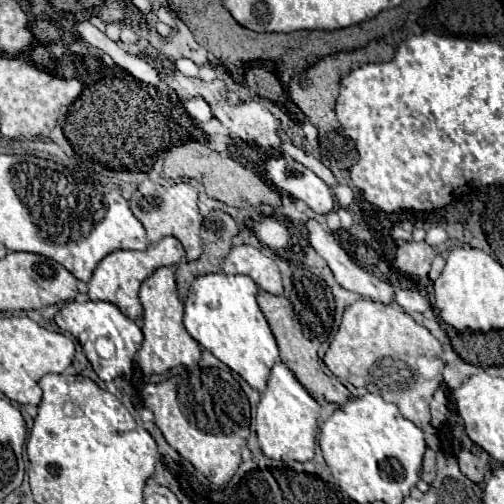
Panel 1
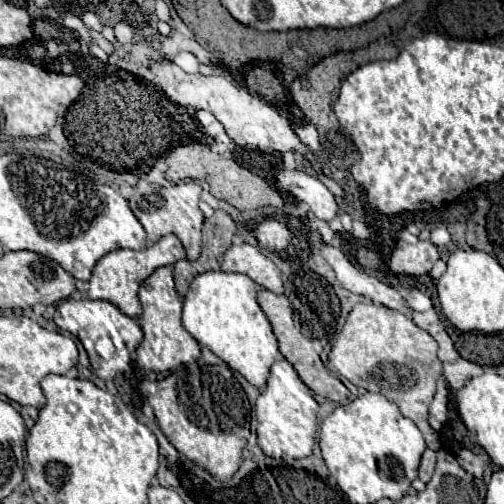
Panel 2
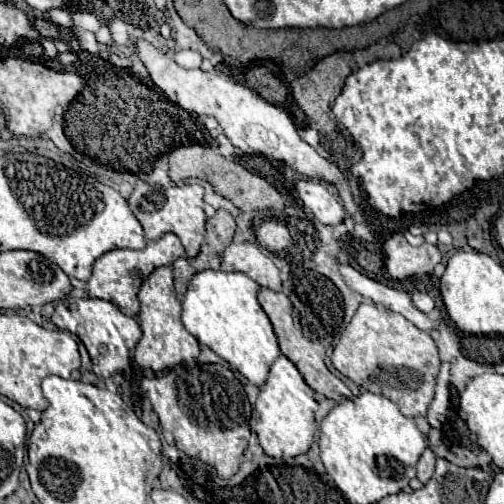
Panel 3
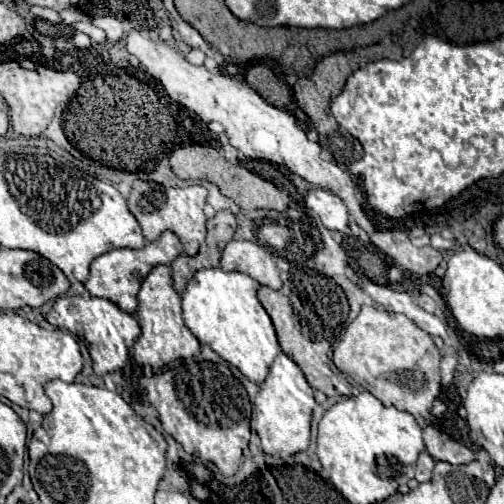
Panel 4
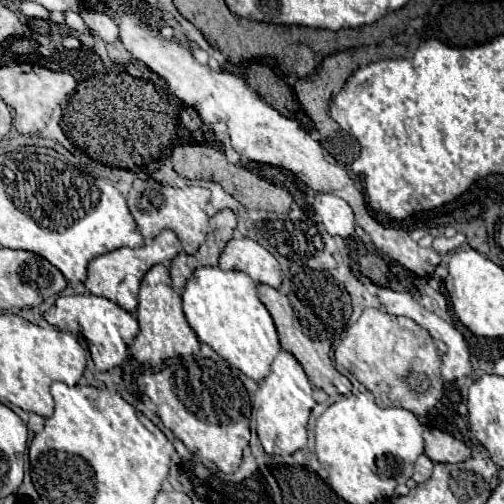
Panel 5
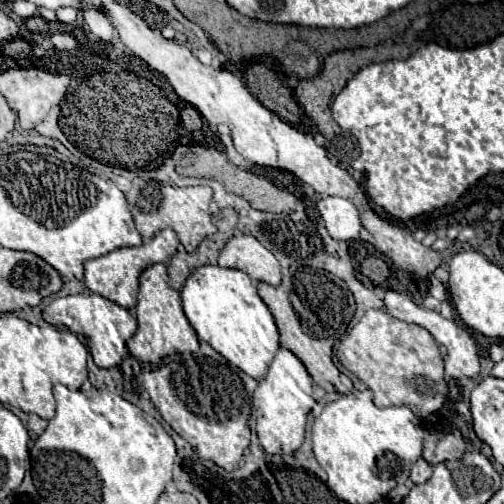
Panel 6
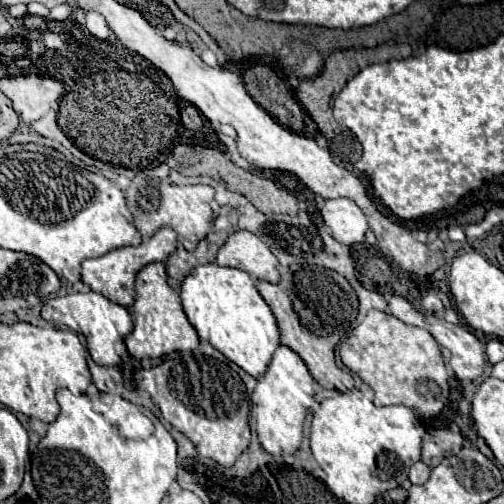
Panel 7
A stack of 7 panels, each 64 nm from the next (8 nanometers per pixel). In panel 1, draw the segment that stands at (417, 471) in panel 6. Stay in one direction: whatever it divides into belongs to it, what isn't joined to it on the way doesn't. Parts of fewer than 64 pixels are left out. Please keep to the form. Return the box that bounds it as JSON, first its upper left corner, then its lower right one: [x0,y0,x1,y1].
[422,450,436,484]

